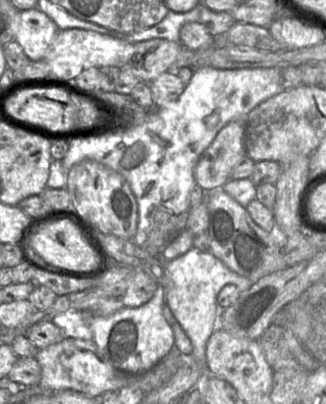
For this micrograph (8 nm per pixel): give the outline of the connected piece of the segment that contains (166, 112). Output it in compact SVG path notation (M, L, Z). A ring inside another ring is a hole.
M214 67L195 68L190 82L175 101L156 106L129 129L116 133L68 141L69 148L62 159L64 180L71 167L83 160L95 160L120 173L129 184L138 205L137 231L132 241L141 247L149 234L150 217L156 210L180 214L190 210L190 191L196 183L195 167L203 152L212 143L218 132L232 120L245 120L260 103L283 90L282 68L218 69Z

